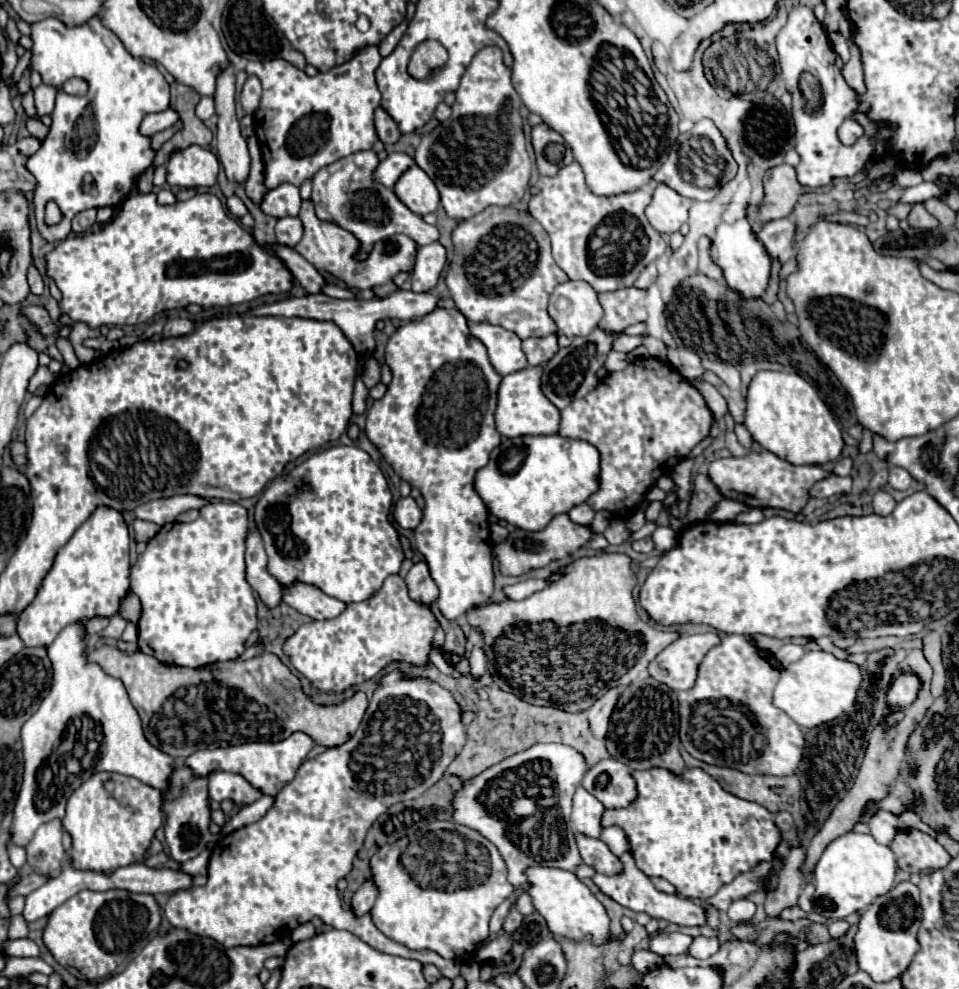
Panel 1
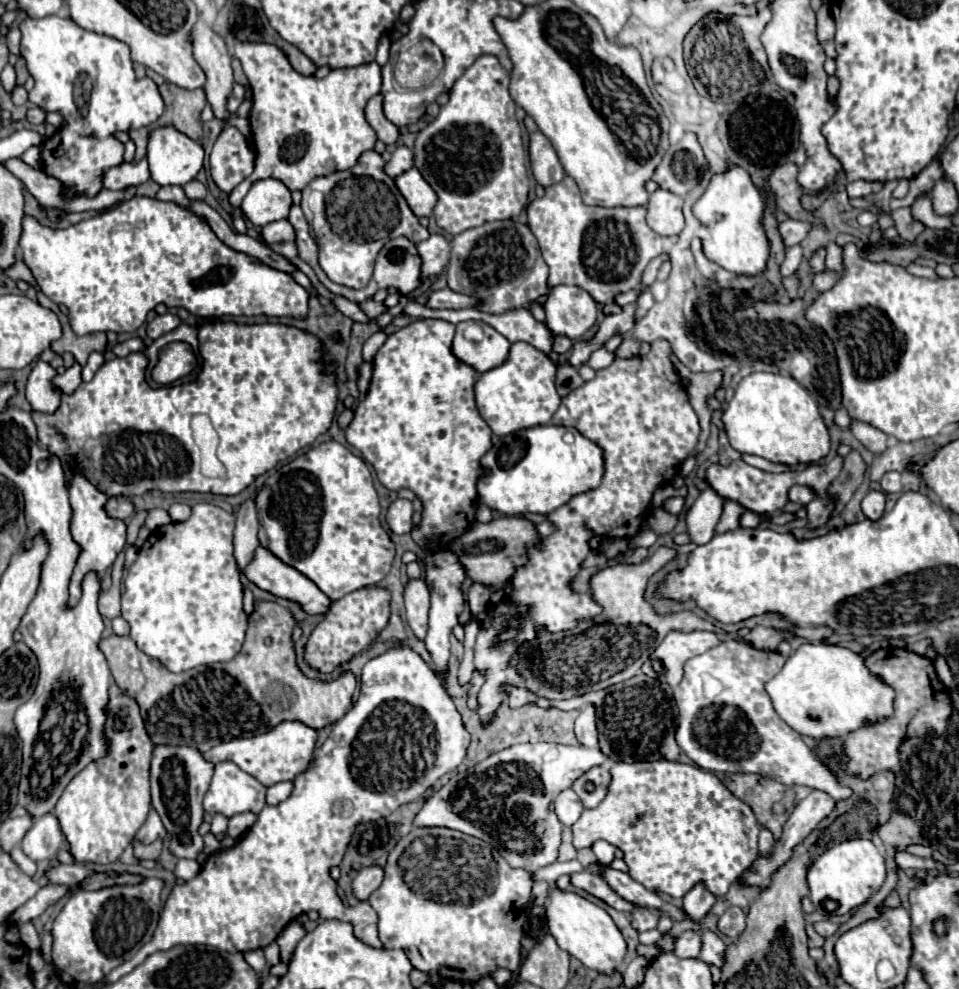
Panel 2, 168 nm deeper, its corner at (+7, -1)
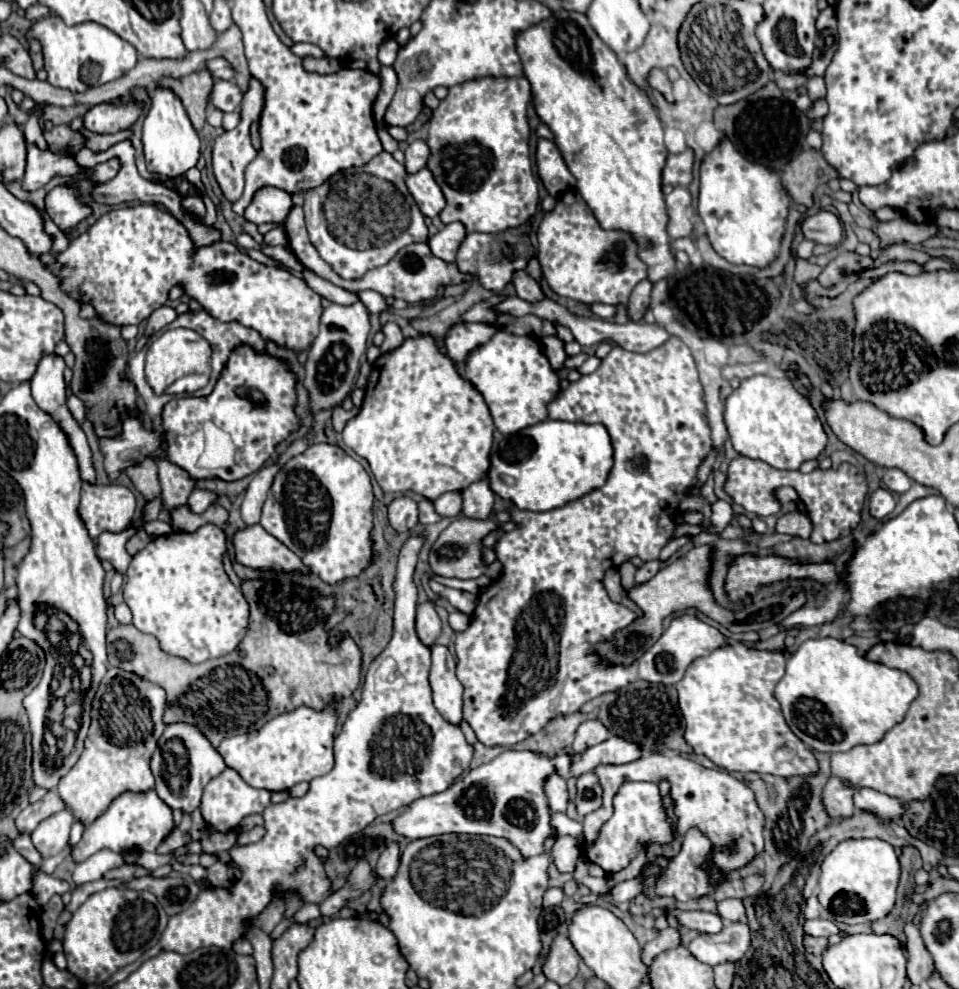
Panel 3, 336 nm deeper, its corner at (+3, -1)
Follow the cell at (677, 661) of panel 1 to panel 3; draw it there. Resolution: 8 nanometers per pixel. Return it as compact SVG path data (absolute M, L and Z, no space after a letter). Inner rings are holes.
M682 614L682 616L676 616L672 618L670 626L662 632L662 636L658 638L658 642L648 648L644 652L644 656L640 658L640 666L638 666L638 676L640 680L646 680L646 682L660 682L660 684L676 684L682 680L686 668L700 656L708 656L710 652L714 652L716 648L724 646L726 638L724 634L702 622L700 618L696 616L690 616L690 614Z

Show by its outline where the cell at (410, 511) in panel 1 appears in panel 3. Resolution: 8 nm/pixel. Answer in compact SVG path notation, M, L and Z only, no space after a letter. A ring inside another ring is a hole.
M400 496L392 500L388 506L388 520L390 526L398 532L414 530L418 524L418 504L408 496Z

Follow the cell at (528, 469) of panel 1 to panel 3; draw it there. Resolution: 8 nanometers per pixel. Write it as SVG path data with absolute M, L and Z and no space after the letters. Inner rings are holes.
M542 420L534 426L528 426L512 436L502 438L498 452L490 458L492 466L488 472L490 488L502 496L506 502L516 504L520 510L548 512L560 508L600 486L604 486L610 468L612 468L612 442L610 434L602 424L584 424L584 422L562 422L562 420Z

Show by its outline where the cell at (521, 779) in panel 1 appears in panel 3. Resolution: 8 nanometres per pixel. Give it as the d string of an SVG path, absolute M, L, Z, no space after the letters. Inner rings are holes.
M608 738L606 742L588 748L582 754L558 754L554 758L534 754L534 752L516 752L504 750L498 758L488 764L482 764L462 778L458 778L448 790L432 794L428 798L418 798L400 812L392 826L396 834L416 840L440 834L488 834L508 838L526 858L536 856L544 850L544 840L554 834L550 826L550 808L544 794L544 780L556 770L562 778L580 776L592 772L600 764L628 764L642 756L640 746L624 738Z

